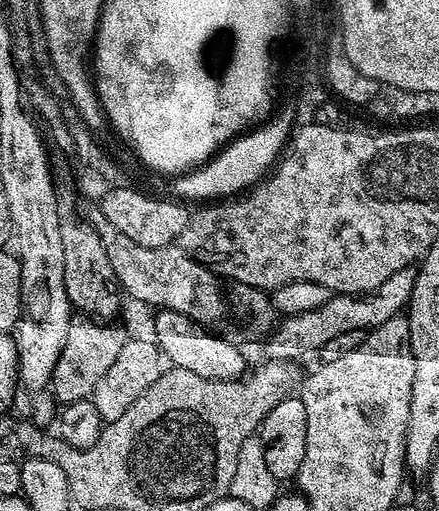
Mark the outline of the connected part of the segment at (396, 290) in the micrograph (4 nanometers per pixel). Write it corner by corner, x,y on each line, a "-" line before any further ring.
407,268
400,272
392,272
380,288
369,290
366,294
335,294
320,308
312,308
312,312
285,315
274,327
272,333
265,339
266,350
274,360
299,360
305,354
313,355
321,346
328,344
335,336
344,332
367,332
376,329
384,320
399,317
409,307
412,288
414,287
413,269

